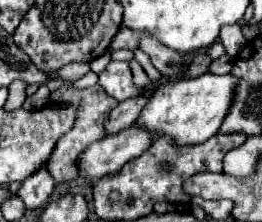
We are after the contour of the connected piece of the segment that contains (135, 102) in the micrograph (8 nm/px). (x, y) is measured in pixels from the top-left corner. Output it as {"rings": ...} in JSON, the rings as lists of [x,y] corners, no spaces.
{"rings":[[[146,95],[132,97],[128,101],[118,103],[118,107],[110,111],[110,117],[108,117],[108,123],[106,123],[106,133],[108,135],[114,135],[120,129],[132,127],[138,121],[144,105],[148,105],[148,97]]]}

